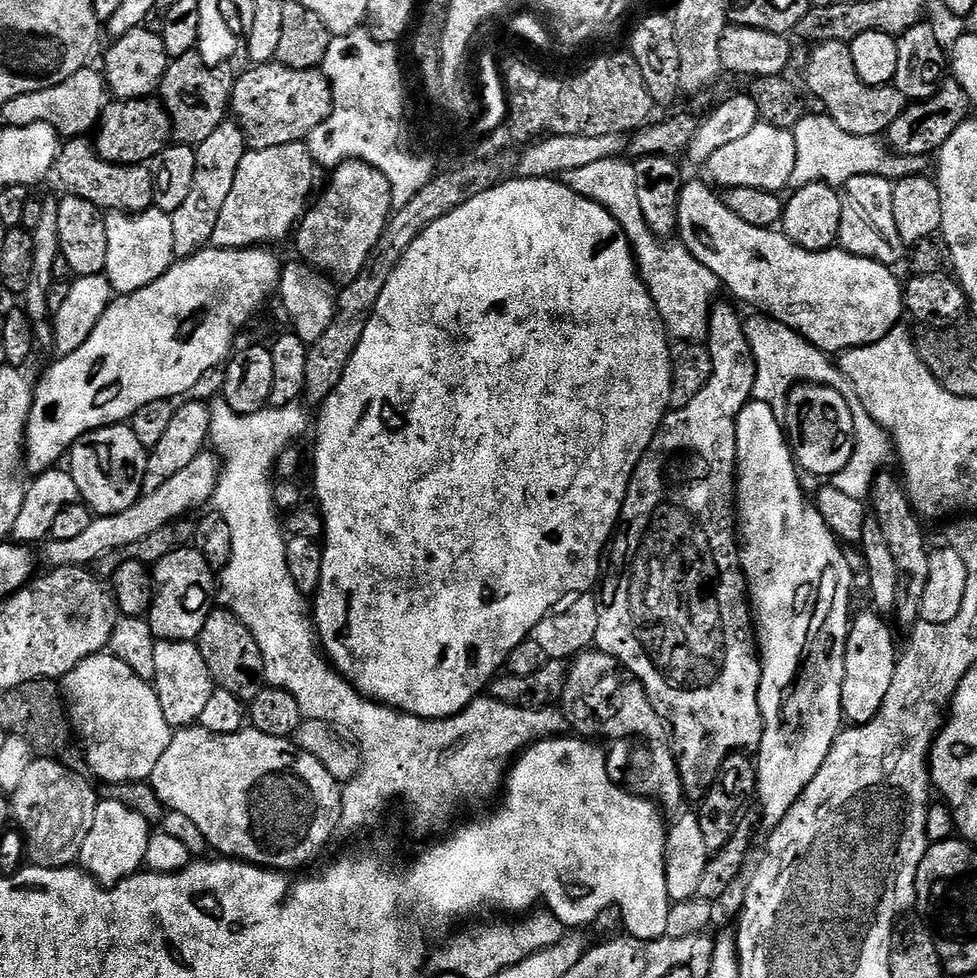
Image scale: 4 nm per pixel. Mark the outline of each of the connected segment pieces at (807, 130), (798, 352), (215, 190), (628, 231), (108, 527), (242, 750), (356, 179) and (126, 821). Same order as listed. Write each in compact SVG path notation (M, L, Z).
M804 114L794 129L796 161L792 184L796 188L805 188L821 182L842 186L855 176L884 176L895 182L903 180L905 176L914 176L925 171L925 161L921 157L890 154L889 149L879 139L846 134L846 130L839 128L827 114L819 115Z
M752 315L756 316L747 317L744 320L744 333L755 362L753 400L770 406L775 416L783 419L787 415L788 398L798 385L825 387L829 391L839 392L849 407L850 418L854 425L852 452L850 462L843 467L842 471L831 477L830 486L833 491L845 494L846 498L861 504L865 503L871 495L871 481L883 469L881 467L890 463L893 465L897 461L898 457L891 436L870 417L853 383L842 375L839 365L833 361L830 362L831 357L827 353L813 346L792 328L778 323L770 316Z
M225 122L196 148L196 169L194 170L194 186L190 186L190 195L186 202L171 213L174 226L173 257L186 260L196 252L203 252L212 243L214 226L218 226L218 214L222 214L222 205L226 203L231 188L234 186L234 174L238 174L238 162L242 162L246 151L244 135L239 124Z
M615 158L602 160L598 162L593 162L590 166L579 167L578 170L570 170L568 173L562 176L562 182L570 190L574 190L579 196L584 196L587 200L593 200L598 204L598 206L606 209L609 214L611 214L615 220L618 222L618 226L624 231L624 236L628 239L628 244L632 247L632 258L636 261L636 270L640 274L640 280L646 286L646 290L650 294L650 298L654 302L654 306L658 310L658 314L662 318L664 323L664 329L668 332L669 337L673 341L683 342L686 344L694 344L697 342L704 342L708 339L708 318L712 314L714 307L714 299L712 300L712 287L717 287L718 281L715 276L713 276L710 270L706 270L706 266L702 266L687 250L684 249L684 245L679 242L673 242L673 244L668 244L672 242L665 242L661 237L656 236L650 230L650 226L646 226L646 218L642 218L642 206L638 203L638 178L636 177L636 165L635 163L629 162L627 164L624 158Z
M205 450L186 466L186 470L180 470L170 478L170 482L164 482L158 486L158 490L141 495L140 501L130 510L126 510L117 516L96 516L90 522L90 527L80 536L70 538L67 542L52 540L45 543L44 556L49 560L52 568L84 568L95 565L104 556L112 552L122 550L131 544L142 542L150 534L167 528L177 522L183 521L187 512L200 508L204 503L211 501L216 494L216 481L220 478L222 464L215 451Z
M199 726L179 729L173 735L170 746L166 746L166 754L158 758L158 766L154 766L150 783L167 811L186 814L186 818L190 818L190 822L194 822L194 826L202 830L209 849L217 848L220 851L217 853L224 858L239 858L241 861L269 870L279 870L285 874L291 873L291 868L306 867L327 846L328 839L335 834L336 828L338 832L344 815L344 793L341 781L336 780L312 754L294 750L293 745L287 739L262 734L257 728L251 726L241 728L233 736L213 736L212 733Z
M344 160L333 170L320 201L315 204L316 201L295 229L296 252L300 255L297 257L315 268L321 276L328 277L333 285L354 282L366 266L394 212L392 187L371 163Z
M114 798L101 799L94 810L94 826L82 842L79 867L101 886L115 886L129 876L135 876L145 867L146 846L150 835L150 822L130 806Z

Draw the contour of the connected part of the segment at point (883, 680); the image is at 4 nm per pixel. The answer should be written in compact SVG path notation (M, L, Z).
M867 611L851 621L844 651L842 710L845 721L852 726L869 724L876 717L882 702L886 702L886 694L890 694L898 659L898 644L896 648L891 630L882 624L883 619L875 611Z

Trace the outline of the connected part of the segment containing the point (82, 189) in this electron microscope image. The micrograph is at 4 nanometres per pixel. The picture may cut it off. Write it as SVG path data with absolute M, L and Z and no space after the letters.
M72 138L61 147L56 157L55 175L60 175L64 192L90 202L105 213L139 214L153 207L152 172L138 164L110 164L96 155L87 139Z

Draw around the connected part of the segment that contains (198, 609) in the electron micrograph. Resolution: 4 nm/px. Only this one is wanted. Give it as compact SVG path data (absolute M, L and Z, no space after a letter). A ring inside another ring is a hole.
M177 547L175 552L156 561L152 572L152 586L152 607L148 609L146 619L156 639L199 641L202 626L206 626L206 618L214 608L214 576L206 558L202 558L195 547Z

